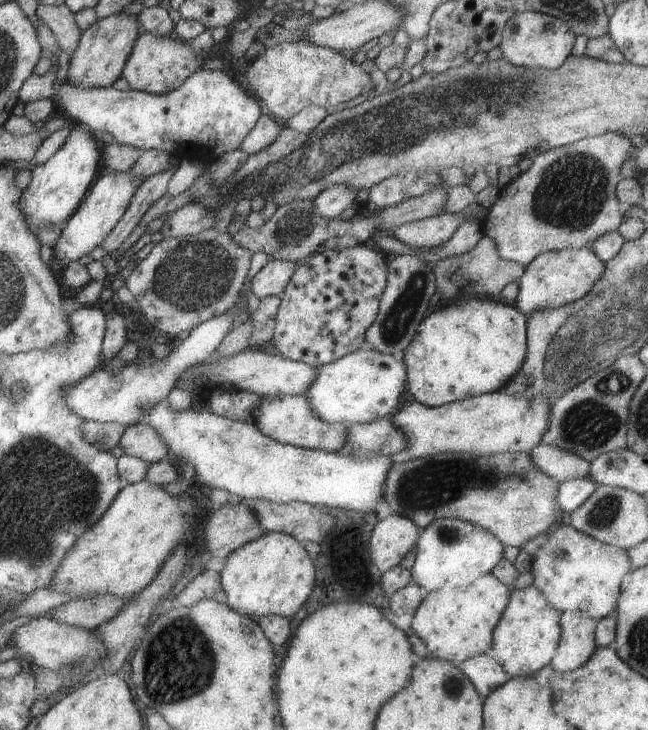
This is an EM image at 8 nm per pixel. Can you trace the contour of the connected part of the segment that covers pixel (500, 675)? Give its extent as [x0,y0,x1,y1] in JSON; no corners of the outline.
[458,654,513,699]

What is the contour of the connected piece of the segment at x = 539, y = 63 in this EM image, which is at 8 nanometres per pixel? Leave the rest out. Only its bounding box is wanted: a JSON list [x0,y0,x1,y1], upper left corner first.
[499,11,575,69]

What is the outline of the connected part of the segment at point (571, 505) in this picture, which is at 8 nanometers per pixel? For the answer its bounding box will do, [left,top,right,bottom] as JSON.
[557,476,599,515]

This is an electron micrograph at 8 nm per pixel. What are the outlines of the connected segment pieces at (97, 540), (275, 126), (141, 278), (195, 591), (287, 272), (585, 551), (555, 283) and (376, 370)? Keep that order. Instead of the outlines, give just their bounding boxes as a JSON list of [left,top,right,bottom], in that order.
[[48,479,195,599],[239,113,286,155],[125,228,253,339],[176,569,227,607],[248,259,296,299],[531,519,632,621],[514,244,605,316],[304,349,408,426]]

